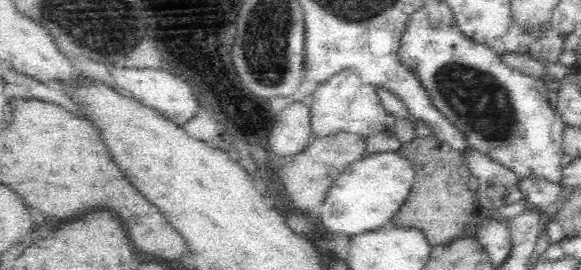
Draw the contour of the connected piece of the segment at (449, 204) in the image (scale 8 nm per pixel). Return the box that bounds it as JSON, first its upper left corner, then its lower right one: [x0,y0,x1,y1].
[389,135,477,247]

